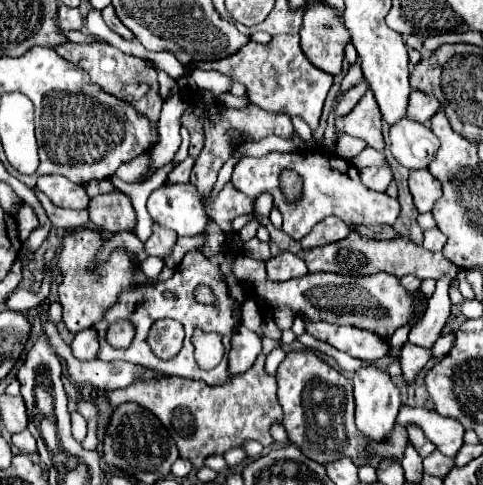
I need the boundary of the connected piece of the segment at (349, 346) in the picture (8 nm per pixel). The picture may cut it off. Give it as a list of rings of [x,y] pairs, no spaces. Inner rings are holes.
[[[306,323],[306,331],[320,341],[328,341],[332,347],[346,351],[352,357],[374,361],[388,353],[388,343],[370,331],[356,327],[340,327],[330,323]]]

